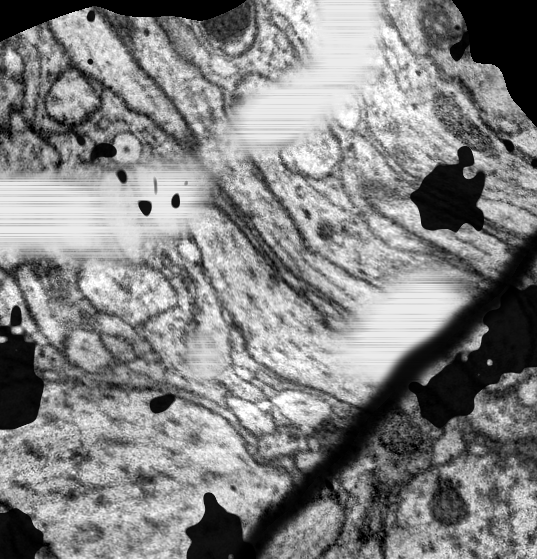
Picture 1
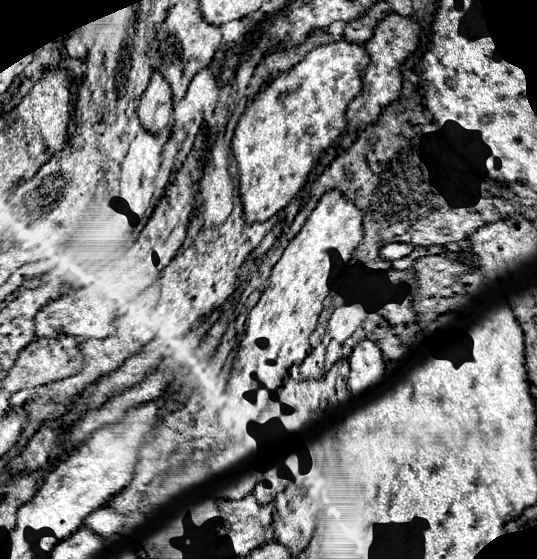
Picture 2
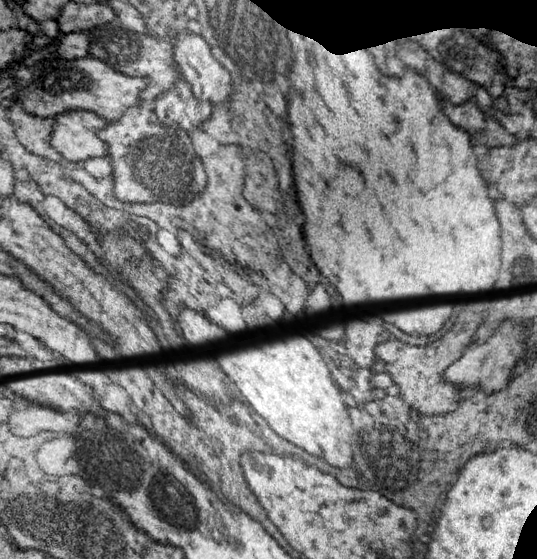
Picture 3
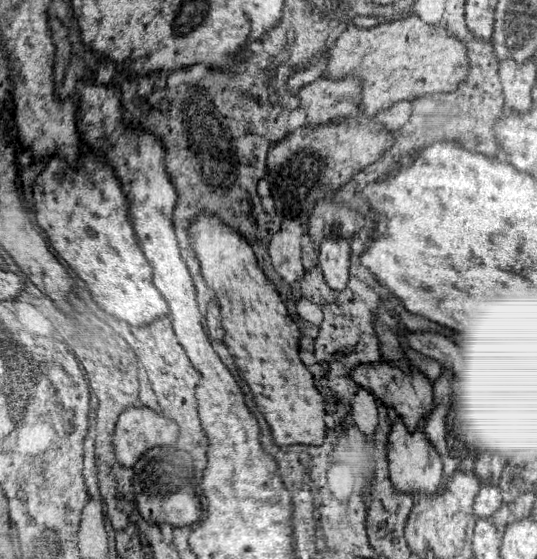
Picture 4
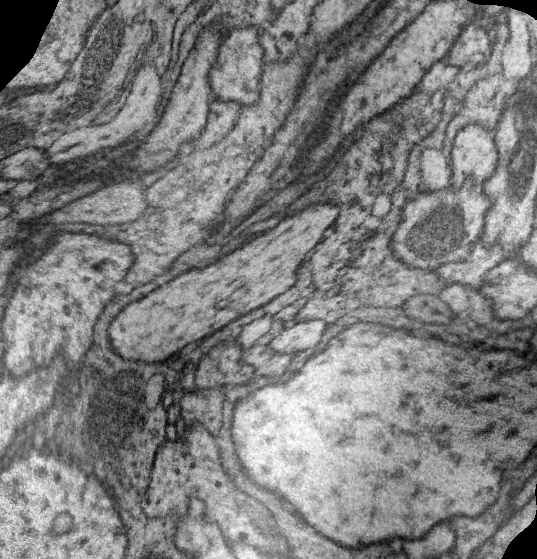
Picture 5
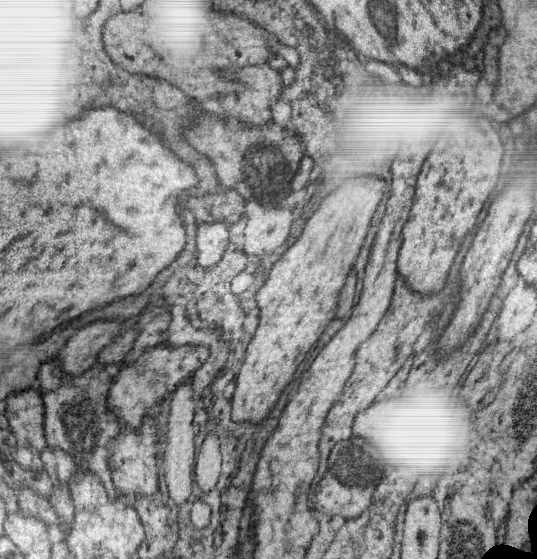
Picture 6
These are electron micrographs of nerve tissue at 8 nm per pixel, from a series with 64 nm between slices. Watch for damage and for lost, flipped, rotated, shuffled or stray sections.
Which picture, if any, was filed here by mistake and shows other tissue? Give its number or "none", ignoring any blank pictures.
none

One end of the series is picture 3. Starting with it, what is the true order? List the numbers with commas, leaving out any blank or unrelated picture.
3, 5, 2, 1, 6, 4

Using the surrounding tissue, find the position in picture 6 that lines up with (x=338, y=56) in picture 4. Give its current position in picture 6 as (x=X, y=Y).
(x=239, y=38)

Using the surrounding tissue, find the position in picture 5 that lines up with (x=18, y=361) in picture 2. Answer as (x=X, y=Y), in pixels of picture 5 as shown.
(x=278, y=12)

